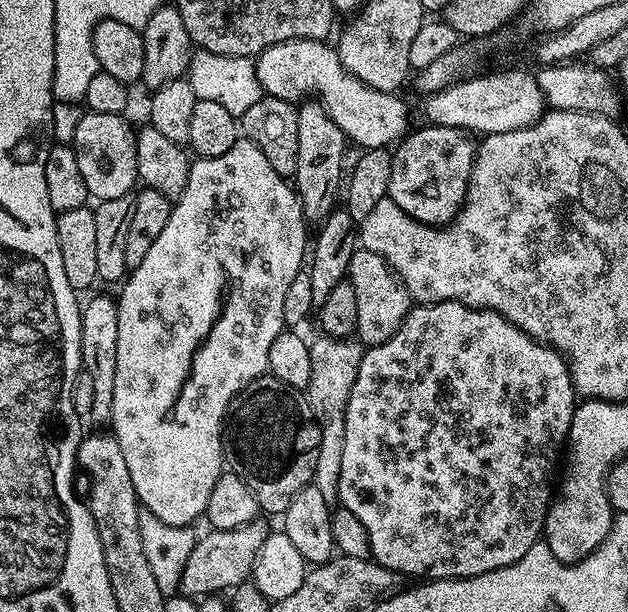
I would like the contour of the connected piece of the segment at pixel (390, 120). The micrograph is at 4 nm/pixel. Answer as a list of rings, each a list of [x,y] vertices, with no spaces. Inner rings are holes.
[[[287,40],[270,46],[265,52],[255,57],[256,73],[261,89],[274,98],[282,98],[293,102],[304,102],[315,98],[326,111],[334,118],[338,130],[342,130],[349,141],[361,144],[361,149],[388,148],[395,145],[409,131],[408,108],[399,100],[396,92],[383,92],[366,86],[358,78],[354,78],[344,71],[340,61],[339,51],[331,48],[331,43],[323,40]]]

